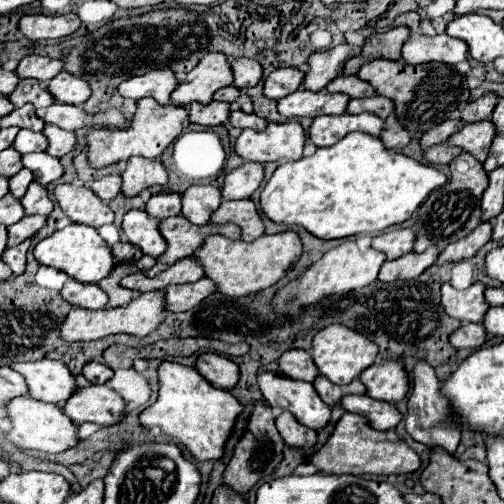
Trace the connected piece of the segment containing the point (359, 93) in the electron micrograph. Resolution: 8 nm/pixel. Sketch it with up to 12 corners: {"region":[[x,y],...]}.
{"region":[[356,74],[334,78],[328,92],[342,92],[350,98],[376,94]]}

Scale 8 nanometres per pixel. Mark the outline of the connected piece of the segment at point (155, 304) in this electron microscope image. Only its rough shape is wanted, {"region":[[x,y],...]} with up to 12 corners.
{"region":[[164,290],[138,294],[128,306],[74,308],[62,338],[146,336],[164,312]]}

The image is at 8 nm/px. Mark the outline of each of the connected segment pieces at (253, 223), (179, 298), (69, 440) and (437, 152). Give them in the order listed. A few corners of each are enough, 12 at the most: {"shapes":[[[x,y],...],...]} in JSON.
{"shapes":[[[250,198],[222,202],[210,222],[234,222],[242,240],[264,234],[262,218]],[[208,278],[166,288],[166,310],[186,312],[216,292]],[[12,398],[6,440],[22,450],[64,452],[76,426],[56,404]],[[448,144],[424,150],[430,164],[450,164],[462,150]]]}

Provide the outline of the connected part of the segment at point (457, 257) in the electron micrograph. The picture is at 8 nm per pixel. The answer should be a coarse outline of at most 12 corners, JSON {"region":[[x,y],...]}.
{"region":[[482,222],[440,252],[438,264],[472,258],[490,238]]}

